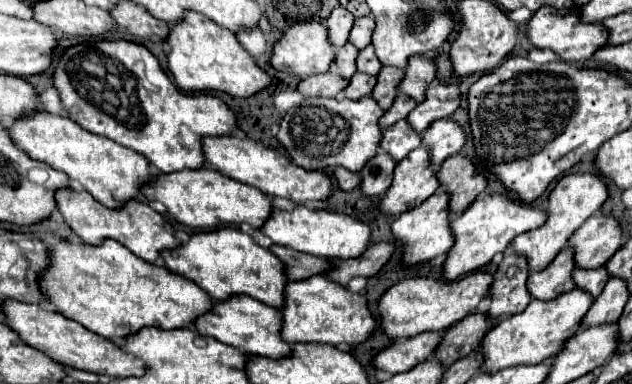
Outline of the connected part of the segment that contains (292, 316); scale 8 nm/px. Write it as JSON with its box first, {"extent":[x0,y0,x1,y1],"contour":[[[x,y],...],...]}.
{"extent":[280,275,376,345],"contour":[[[314,275],[302,281],[288,281],[284,285],[284,305],[280,335],[286,343],[310,341],[310,343],[348,343],[356,345],[370,337],[376,321],[368,311],[366,299],[358,293],[350,293],[346,287],[330,281],[326,275]]]}

